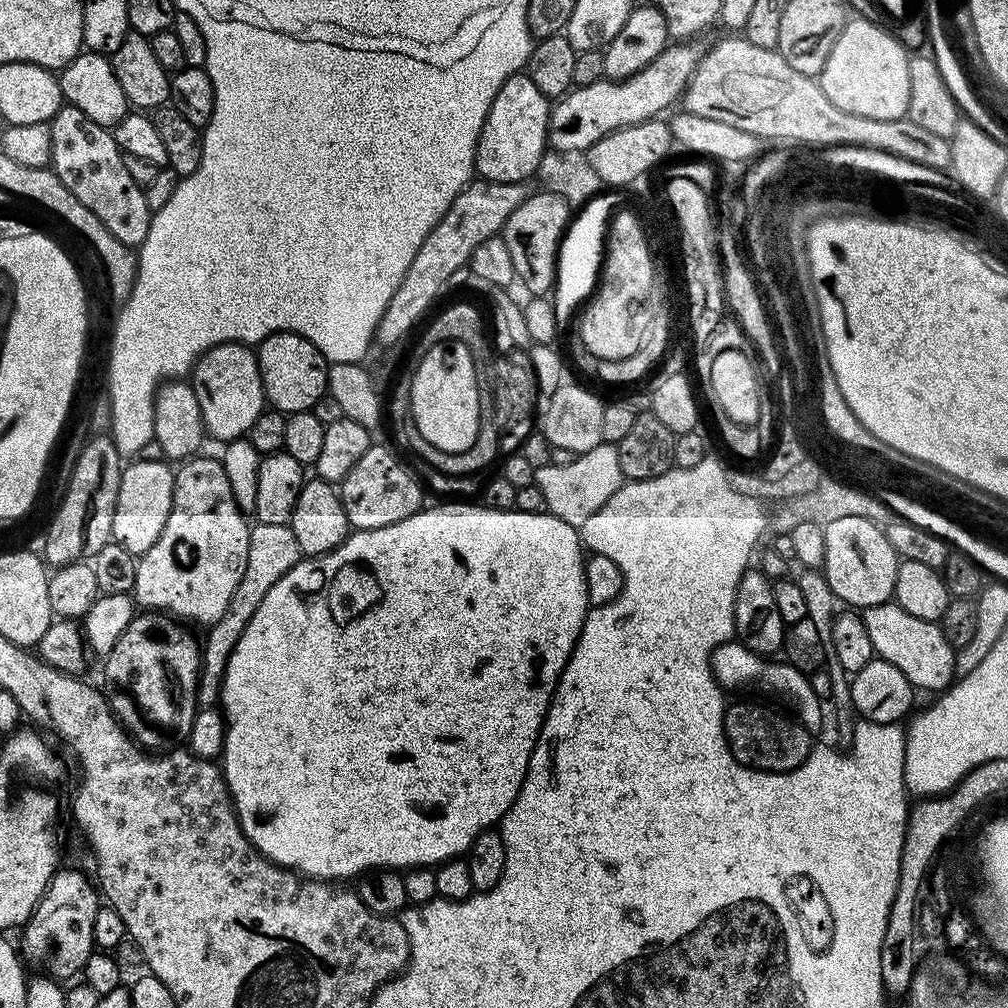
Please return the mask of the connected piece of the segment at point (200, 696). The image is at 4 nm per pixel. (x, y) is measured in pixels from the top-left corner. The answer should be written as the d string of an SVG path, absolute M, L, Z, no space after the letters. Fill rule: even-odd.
M255 523L251 527L249 557L246 558L245 573L238 584L230 603L226 606L218 622L209 627L207 638L201 651L200 684L196 691L196 702L200 708L211 708L220 699L221 682L225 674L225 666L228 664L230 653L241 637L242 630L253 617L254 611L262 604L268 590L283 574L289 572L302 558L298 540L293 534L291 525L269 523Z

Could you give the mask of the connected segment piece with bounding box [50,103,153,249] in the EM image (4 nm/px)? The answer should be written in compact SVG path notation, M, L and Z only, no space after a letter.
M65 103L54 114L50 122L50 142L52 143L51 169L62 178L62 186L90 210L126 246L139 249L146 234L150 230L152 210L147 205L145 189L130 178L130 170L126 170L124 153L114 142L111 131L91 118L86 118L82 110L72 104Z

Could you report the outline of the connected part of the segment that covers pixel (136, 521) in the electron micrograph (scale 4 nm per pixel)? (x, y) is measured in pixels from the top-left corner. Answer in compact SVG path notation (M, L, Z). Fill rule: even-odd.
M137 459L132 463L121 474L121 489L118 490L111 539L140 557L146 550L150 550L150 546L154 546L154 542L158 542L158 534L162 534L162 526L166 526L166 518L170 518L176 477L173 469L168 469L169 465L164 460Z

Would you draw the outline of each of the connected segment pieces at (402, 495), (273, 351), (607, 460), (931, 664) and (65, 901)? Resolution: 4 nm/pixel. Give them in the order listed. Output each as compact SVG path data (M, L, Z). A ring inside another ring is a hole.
M373 446L354 462L354 470L338 485L340 501L346 510L349 525L356 530L378 530L382 526L394 526L415 512L425 503L424 492L412 472L388 448Z
M275 332L260 341L256 352L265 401L275 411L291 414L310 412L328 391L329 363L306 338L293 332Z
M601 442L593 450L579 453L568 464L548 464L533 471L533 481L546 497L548 511L577 528L584 525L621 487L624 479L615 445Z
M894 602L863 609L862 615L877 657L898 666L898 670L902 670L912 683L913 689L925 688L931 694L939 694L953 683L957 675L957 649L948 641L939 623L914 618L914 614L906 614L906 610Z
M61 867L50 878L32 917L19 933L18 948L23 959L57 982L65 982L75 972L83 973L94 951L94 914L102 906L102 896L97 885L89 877L88 880L76 868Z

